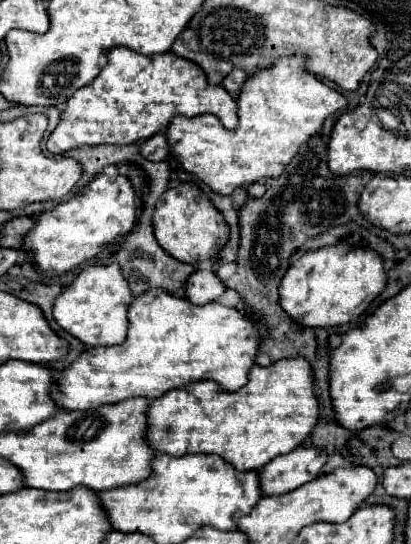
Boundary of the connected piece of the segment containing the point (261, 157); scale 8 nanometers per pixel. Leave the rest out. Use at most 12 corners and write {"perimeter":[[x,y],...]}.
{"perimeter":[[282,57],[248,77],[240,123],[174,117],[172,155],[222,195],[280,177],[348,107]]}

